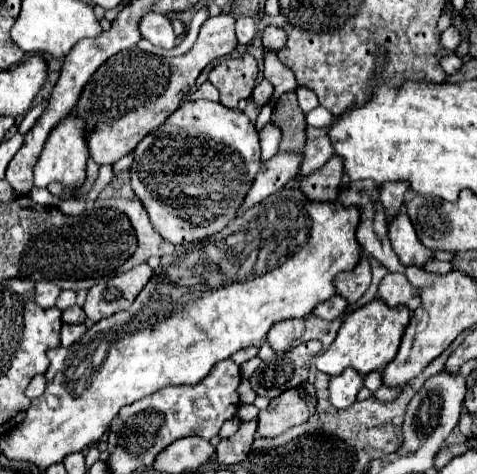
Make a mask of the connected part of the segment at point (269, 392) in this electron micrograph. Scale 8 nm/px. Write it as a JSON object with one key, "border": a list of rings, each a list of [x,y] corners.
{"border":[[[308,341],[292,347],[286,353],[274,355],[268,361],[262,361],[260,367],[250,375],[250,385],[256,395],[266,399],[276,399],[284,391],[298,387],[306,381],[310,359],[320,351],[320,341]]]}

